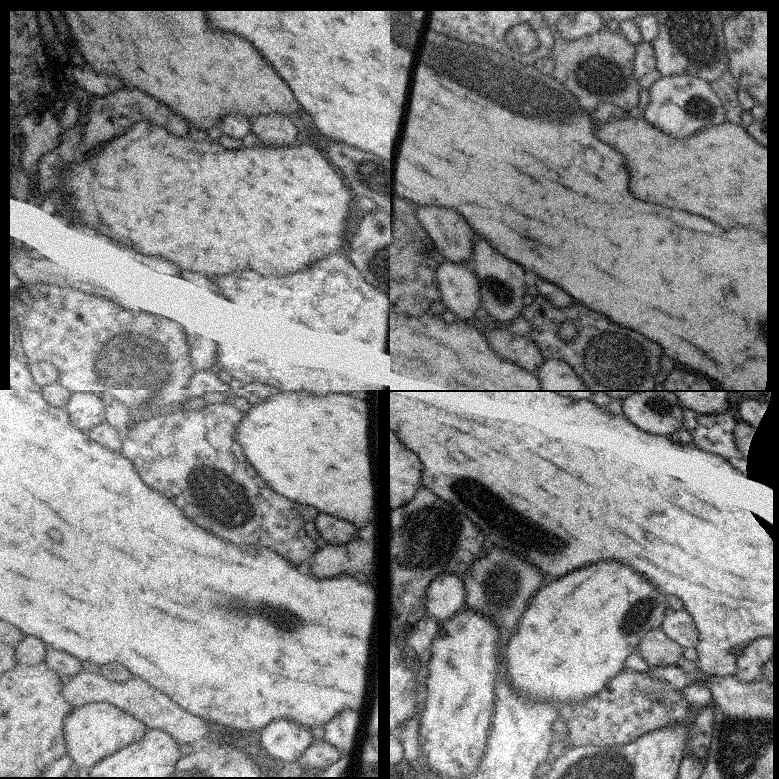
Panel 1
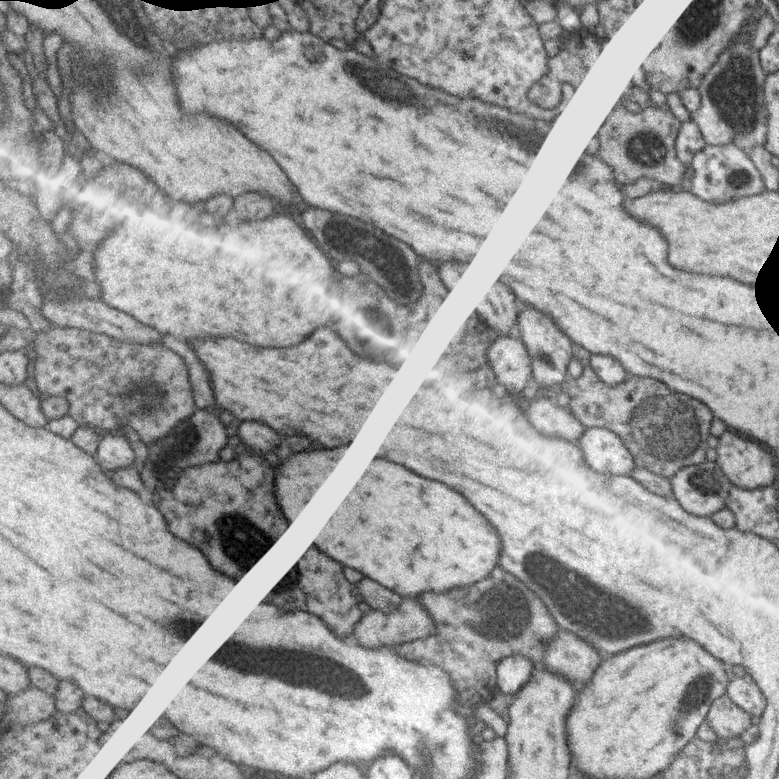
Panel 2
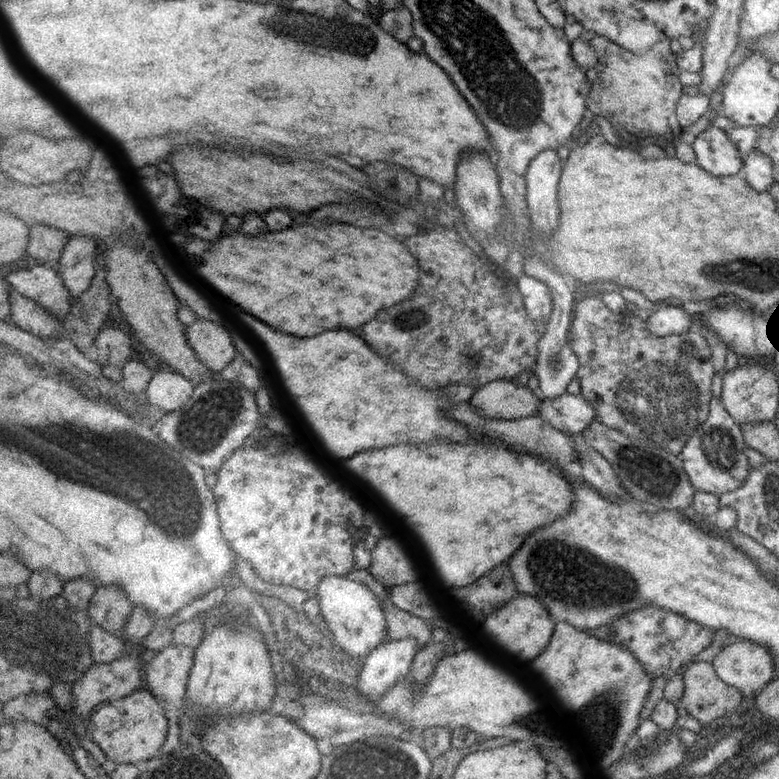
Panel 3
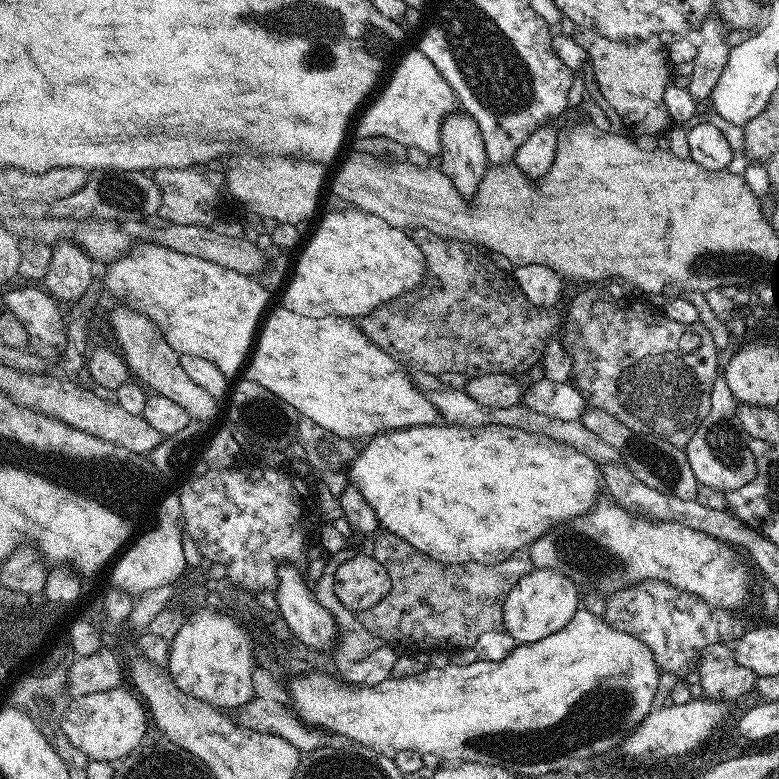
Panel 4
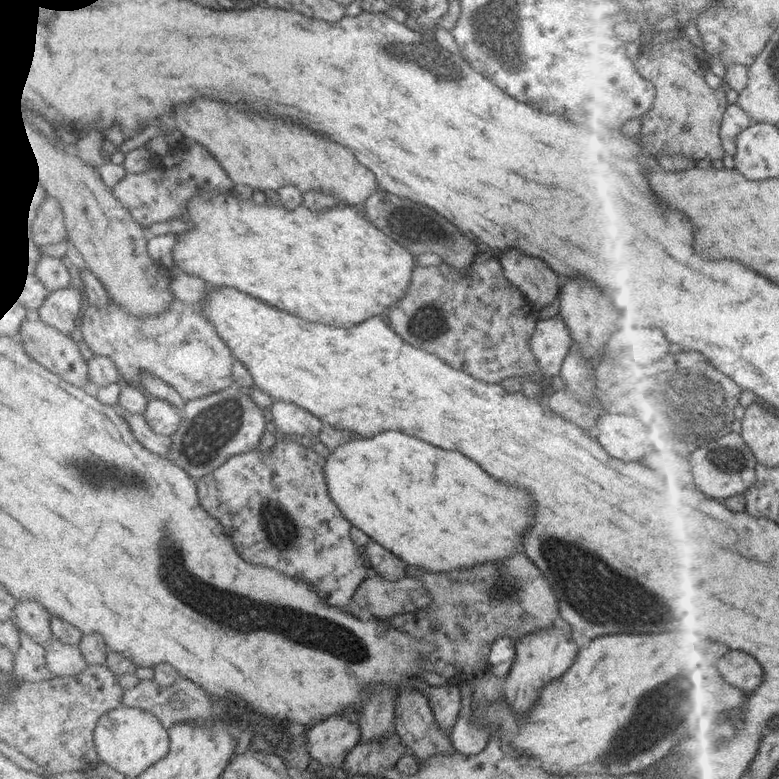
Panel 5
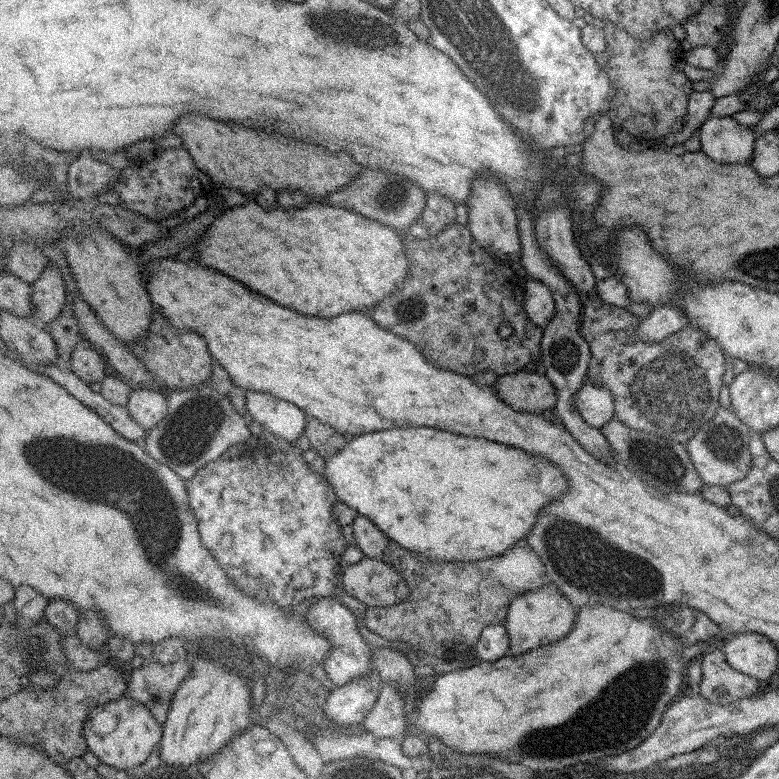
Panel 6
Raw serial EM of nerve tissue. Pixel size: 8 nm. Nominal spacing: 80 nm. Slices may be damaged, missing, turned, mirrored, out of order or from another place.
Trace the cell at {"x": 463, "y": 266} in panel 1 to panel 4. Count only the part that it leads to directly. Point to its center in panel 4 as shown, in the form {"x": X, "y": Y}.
{"x": 543, "y": 286}

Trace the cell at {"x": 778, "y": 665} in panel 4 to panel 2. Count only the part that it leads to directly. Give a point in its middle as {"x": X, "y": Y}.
{"x": 744, "y": 691}

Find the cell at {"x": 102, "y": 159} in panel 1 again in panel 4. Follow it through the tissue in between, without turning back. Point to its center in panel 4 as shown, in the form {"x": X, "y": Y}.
{"x": 345, "y": 264}

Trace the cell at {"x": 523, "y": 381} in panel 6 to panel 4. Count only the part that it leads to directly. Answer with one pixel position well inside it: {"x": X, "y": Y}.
{"x": 503, "y": 392}

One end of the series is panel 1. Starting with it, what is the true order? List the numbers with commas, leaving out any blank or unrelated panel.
1, 2, 5, 6, 3, 4

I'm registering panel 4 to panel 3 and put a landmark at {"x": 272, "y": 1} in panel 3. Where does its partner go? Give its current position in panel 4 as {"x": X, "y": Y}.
{"x": 295, "y": 0}

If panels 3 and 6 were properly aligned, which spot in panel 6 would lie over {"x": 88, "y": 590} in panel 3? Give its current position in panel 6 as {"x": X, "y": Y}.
{"x": 78, "y": 598}

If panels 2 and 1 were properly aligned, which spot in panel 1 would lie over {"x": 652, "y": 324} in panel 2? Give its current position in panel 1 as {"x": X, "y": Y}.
{"x": 604, "y": 254}

